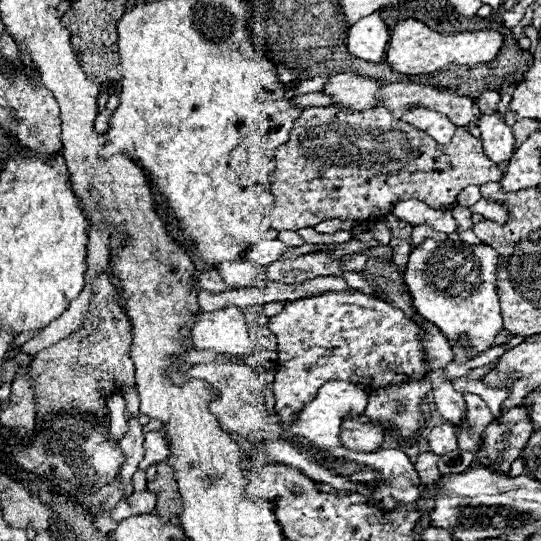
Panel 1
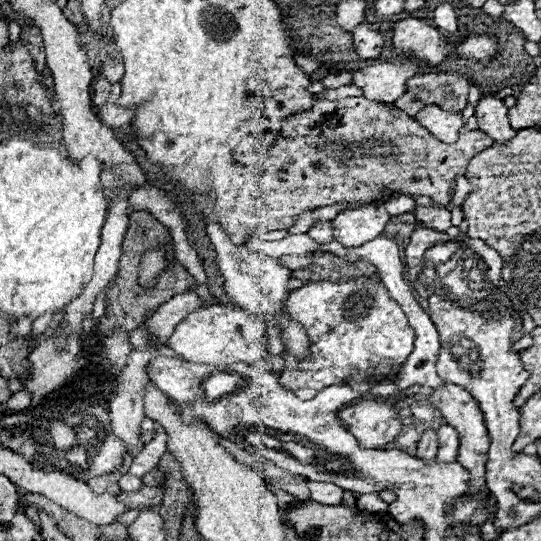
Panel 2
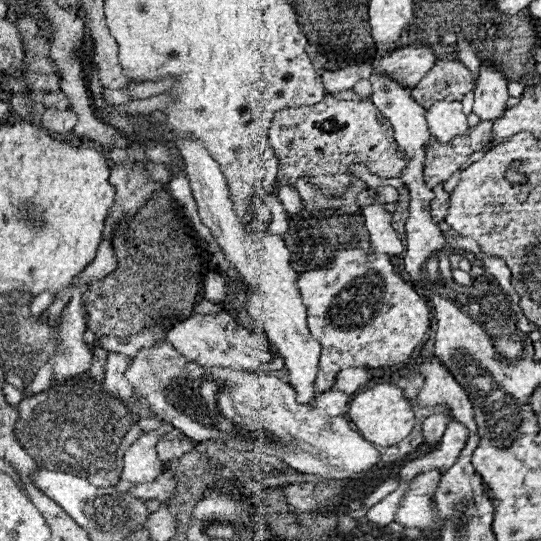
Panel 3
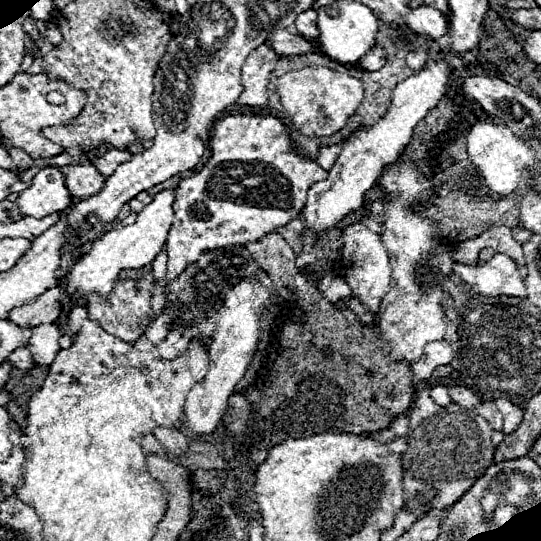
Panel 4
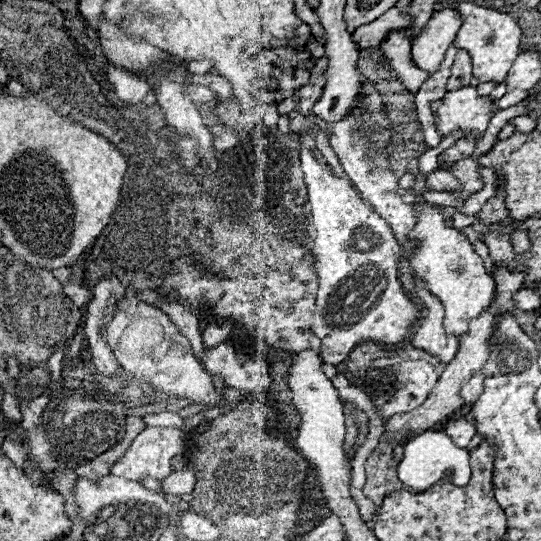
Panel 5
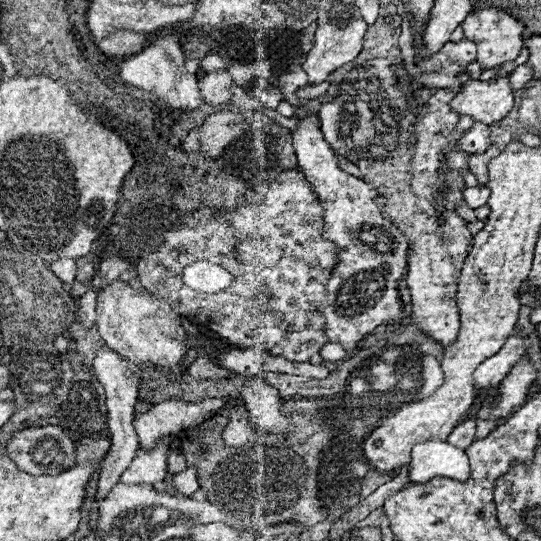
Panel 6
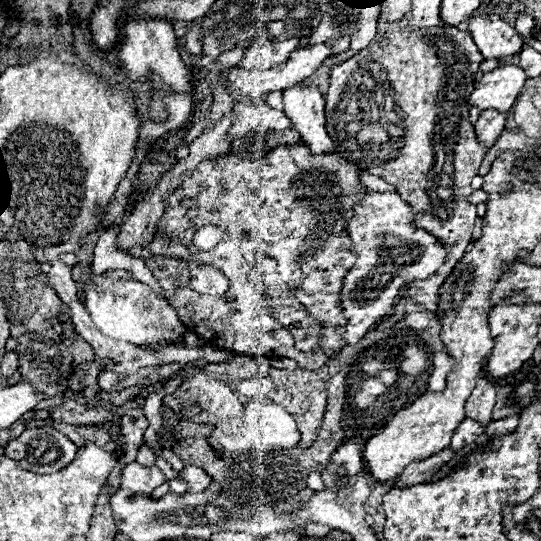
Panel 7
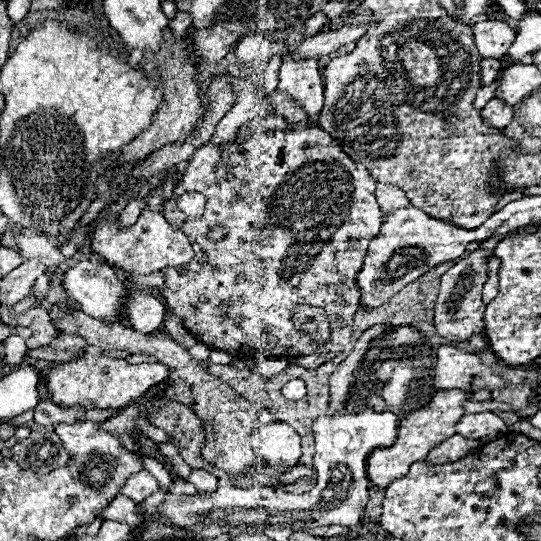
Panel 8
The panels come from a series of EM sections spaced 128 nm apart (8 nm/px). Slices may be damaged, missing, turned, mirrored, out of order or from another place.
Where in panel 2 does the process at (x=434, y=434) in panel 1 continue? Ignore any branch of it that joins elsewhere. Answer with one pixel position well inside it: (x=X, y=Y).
(x=449, y=440)

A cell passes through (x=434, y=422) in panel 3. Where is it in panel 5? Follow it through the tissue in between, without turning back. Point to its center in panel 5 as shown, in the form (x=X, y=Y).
(x=473, y=390)

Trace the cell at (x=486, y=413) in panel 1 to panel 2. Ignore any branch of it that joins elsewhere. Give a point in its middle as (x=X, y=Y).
(x=459, y=409)

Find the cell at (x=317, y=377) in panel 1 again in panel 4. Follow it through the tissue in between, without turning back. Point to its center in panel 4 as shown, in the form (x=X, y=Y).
(x=255, y=181)

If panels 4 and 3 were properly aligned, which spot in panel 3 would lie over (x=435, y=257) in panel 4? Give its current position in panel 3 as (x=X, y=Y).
(x=195, y=417)

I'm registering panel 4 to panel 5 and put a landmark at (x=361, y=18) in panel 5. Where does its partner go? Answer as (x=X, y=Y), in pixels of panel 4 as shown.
(x=9, y=328)

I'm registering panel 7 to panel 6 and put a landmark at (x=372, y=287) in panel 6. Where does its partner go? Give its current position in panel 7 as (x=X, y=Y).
(x=372, y=287)

